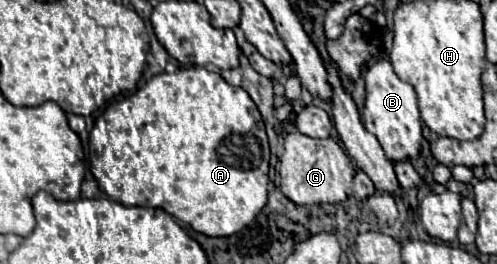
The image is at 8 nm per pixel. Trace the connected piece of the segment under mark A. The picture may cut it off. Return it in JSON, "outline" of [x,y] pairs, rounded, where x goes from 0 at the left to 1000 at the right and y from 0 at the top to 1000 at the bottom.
{"outline":[[[388,250],[388,258],[360,258],[348,280],[324,273],[308,288],[288,333],[280,333],[272,356],[260,371],[247,371],[239,386],[227,386],[223,402],[211,409],[211,424],[195,447],[191,477],[179,508],[179,614],[183,614],[183,652],[199,705],[215,727],[215,742],[231,765],[243,765],[252,780],[300,780],[300,788],[328,788],[340,803],[348,826],[384,848],[388,871],[416,886],[416,894],[465,894],[501,856],[513,818],[525,803],[525,788],[537,765],[537,689],[541,689],[541,545],[537,545],[537,508],[525,432],[513,402],[513,386],[501,371],[501,356],[489,333],[473,333],[457,318],[445,280],[421,273],[408,250]]]}

